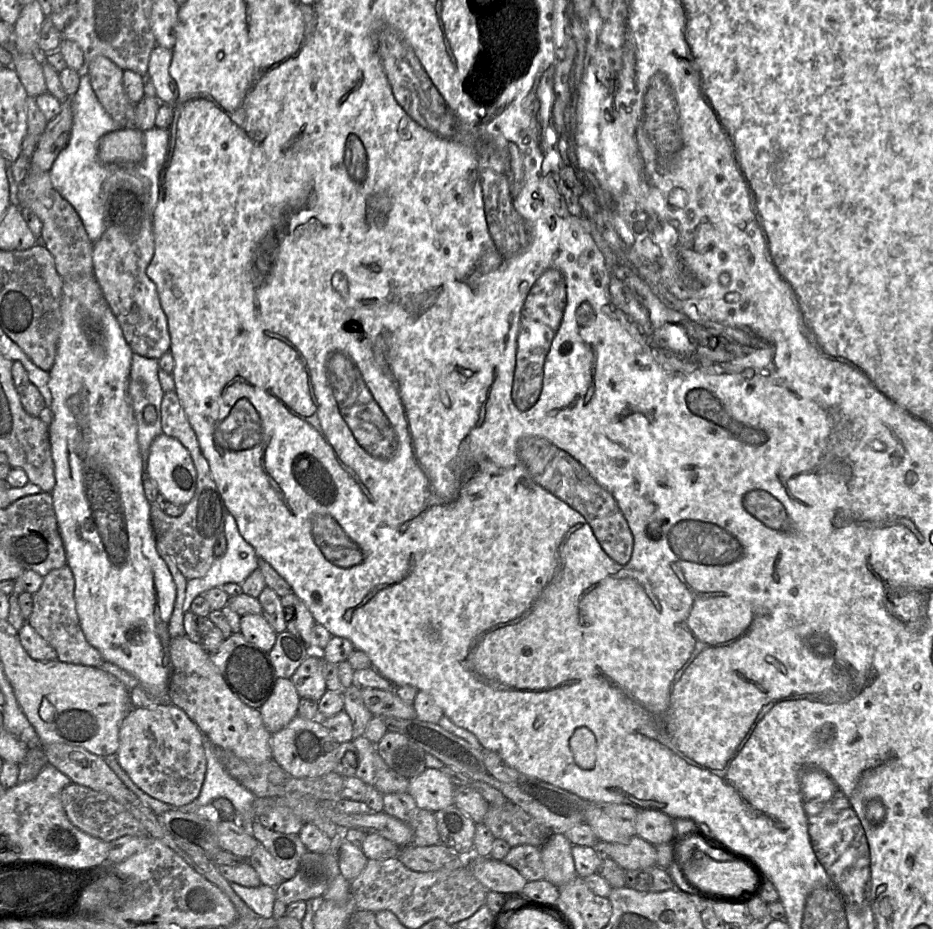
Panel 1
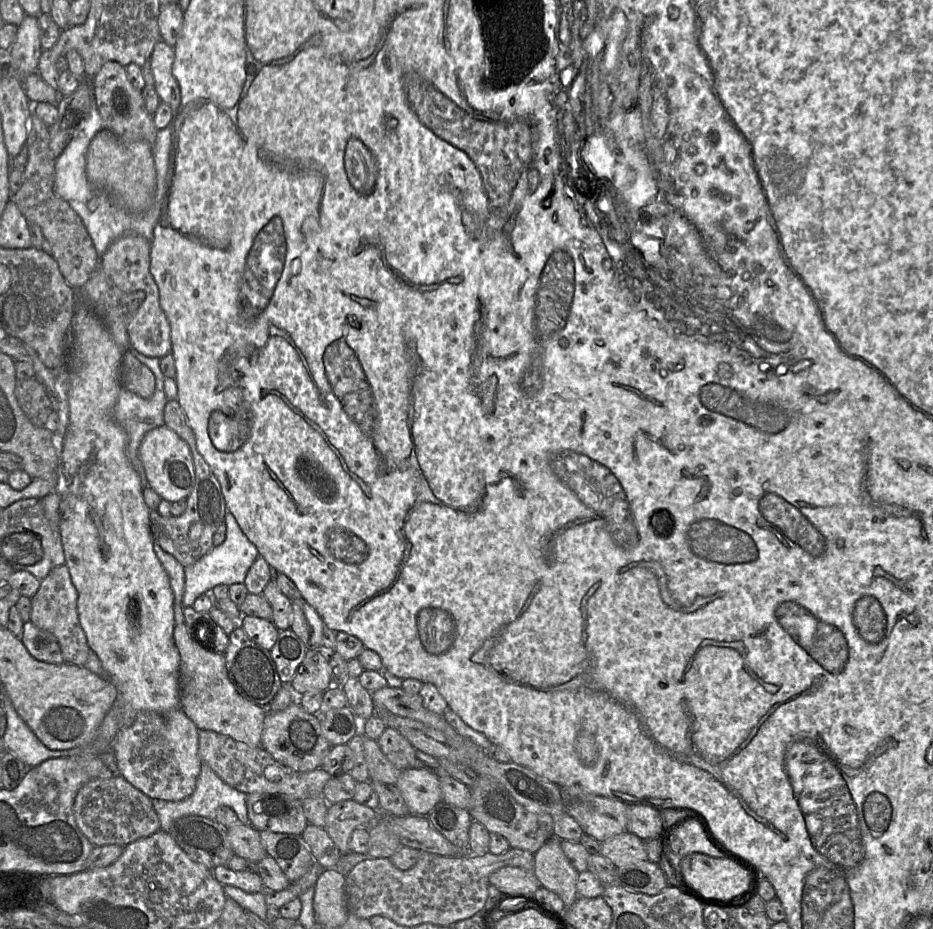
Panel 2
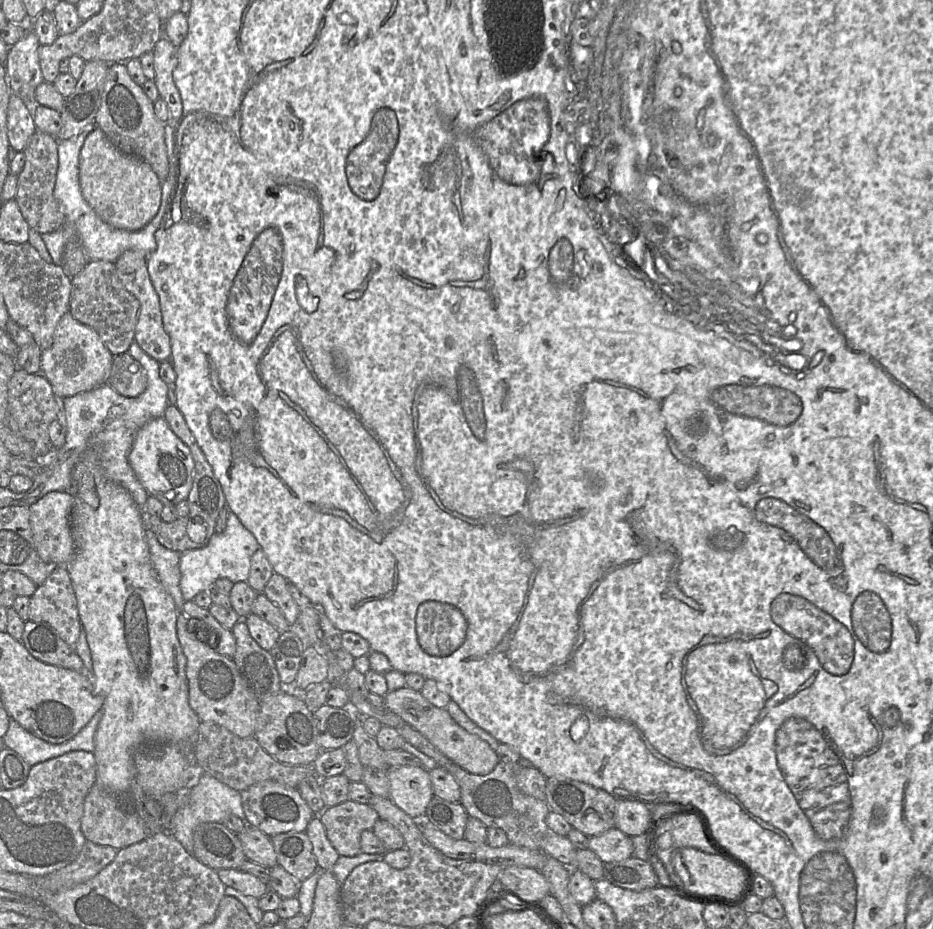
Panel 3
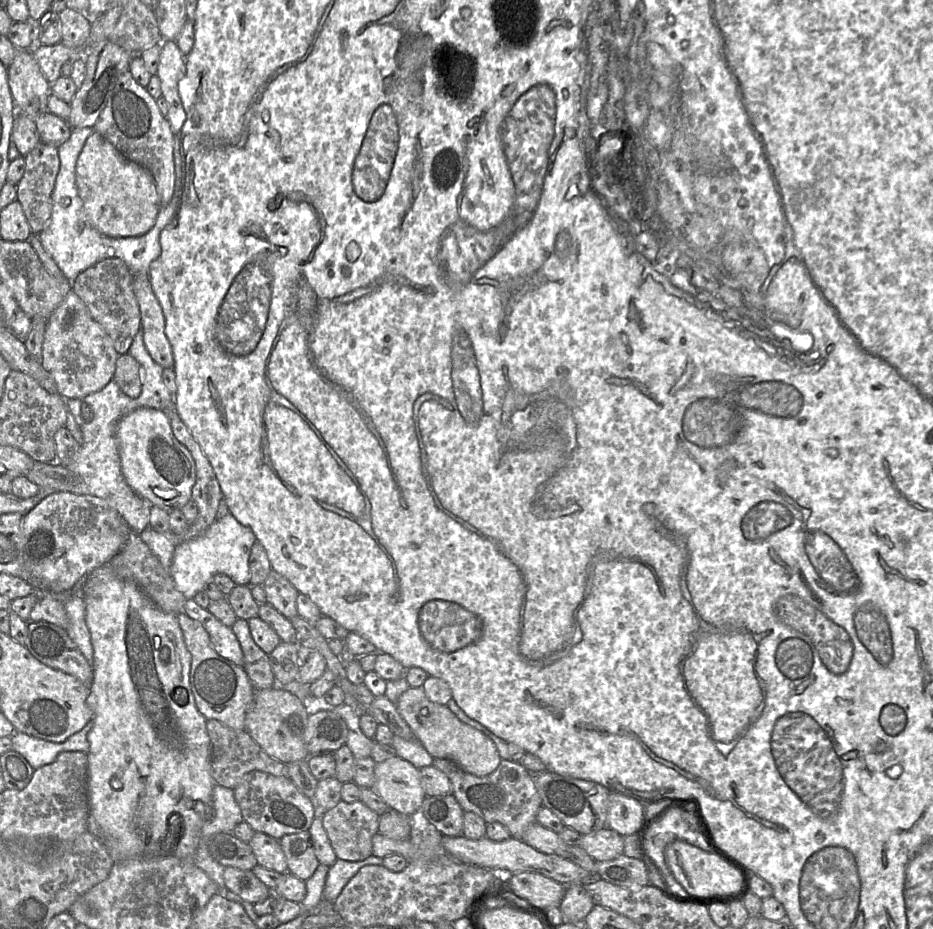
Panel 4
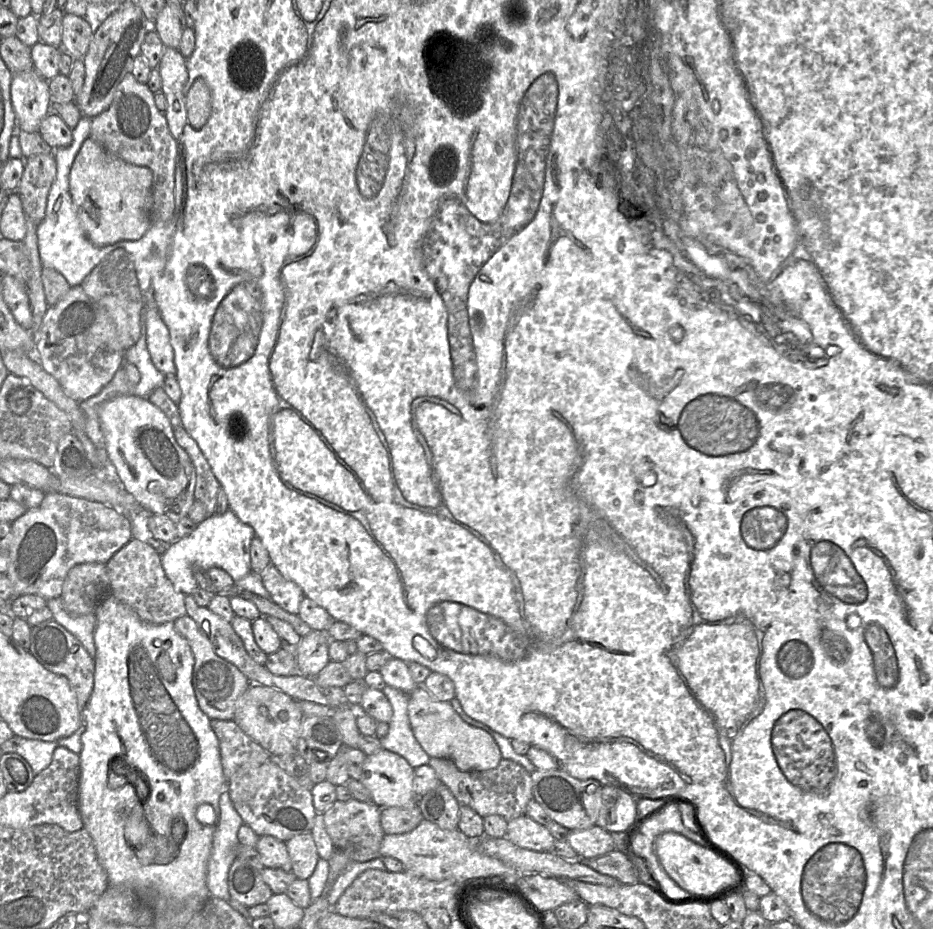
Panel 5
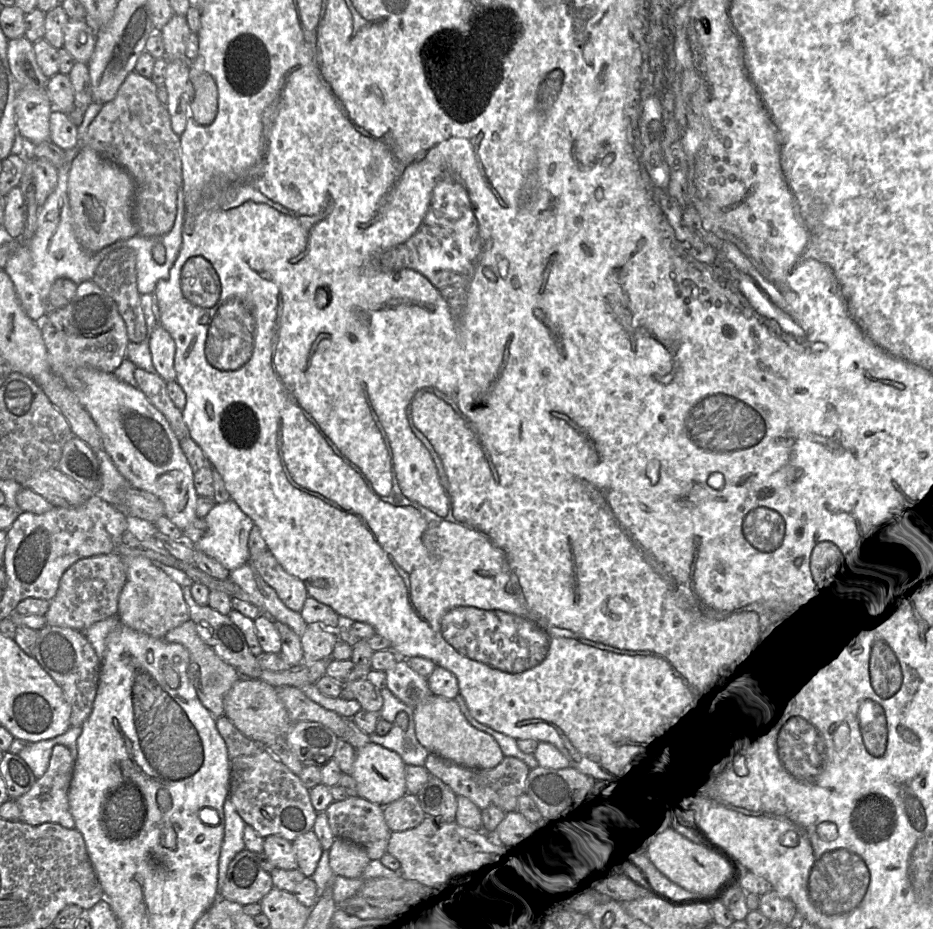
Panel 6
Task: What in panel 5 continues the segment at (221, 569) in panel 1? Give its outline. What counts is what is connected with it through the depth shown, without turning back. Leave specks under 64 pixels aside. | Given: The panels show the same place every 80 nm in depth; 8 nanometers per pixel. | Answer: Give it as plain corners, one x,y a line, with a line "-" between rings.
230,509
223,514
214,513
198,524
191,534
183,538
177,538
171,543
167,543
166,550
160,554
163,570
167,578
172,582
174,588
184,595
192,595
198,588
195,579
195,572
198,570
206,572
212,567
221,568
232,577
234,582
236,582
251,571
250,545
255,535
254,529
248,524
243,523

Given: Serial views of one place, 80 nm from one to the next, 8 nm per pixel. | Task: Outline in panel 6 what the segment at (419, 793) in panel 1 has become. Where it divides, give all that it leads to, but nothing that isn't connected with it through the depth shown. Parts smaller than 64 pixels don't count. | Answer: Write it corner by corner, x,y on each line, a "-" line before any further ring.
372,742
356,750
351,776
356,781
358,797
380,806
387,806
407,793
406,764
399,754

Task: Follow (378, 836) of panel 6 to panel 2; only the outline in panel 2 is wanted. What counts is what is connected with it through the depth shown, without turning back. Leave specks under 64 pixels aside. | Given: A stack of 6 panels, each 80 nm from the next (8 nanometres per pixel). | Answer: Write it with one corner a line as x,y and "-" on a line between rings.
353,799
344,800
328,805
324,829
344,855
351,852
349,841
353,831
359,827
370,827
377,817
377,810

